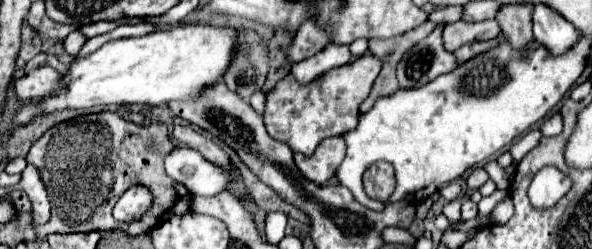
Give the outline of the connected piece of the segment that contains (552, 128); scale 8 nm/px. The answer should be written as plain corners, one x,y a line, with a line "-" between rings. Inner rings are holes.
554,112
554,114
550,116
550,120
546,120
546,122
542,124
540,130
542,130
544,136
560,134
560,132
562,132
562,114
560,114
560,112

